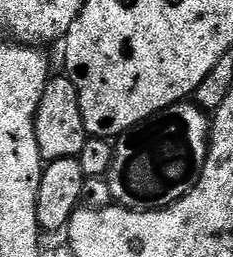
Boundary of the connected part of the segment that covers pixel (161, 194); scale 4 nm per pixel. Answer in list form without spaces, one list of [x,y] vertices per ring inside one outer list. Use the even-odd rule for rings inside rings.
[[[183,103],[168,107],[142,125],[117,138],[114,145],[114,162],[108,174],[115,202],[123,209],[166,209],[172,203],[184,199],[188,191],[202,177],[206,156],[210,150],[210,127],[212,121],[207,110],[196,103]]]

